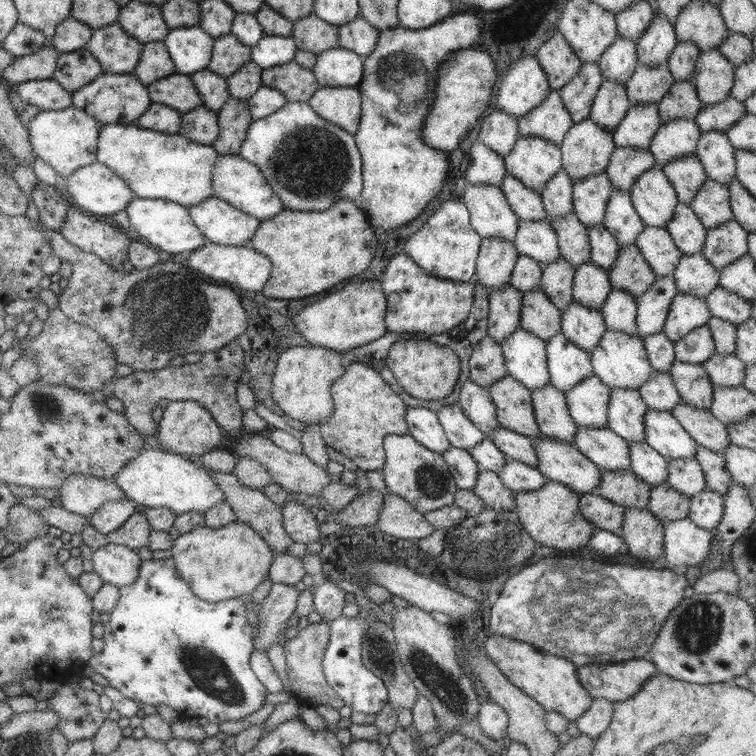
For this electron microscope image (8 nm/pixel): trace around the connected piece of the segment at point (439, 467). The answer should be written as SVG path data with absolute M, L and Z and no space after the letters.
M409 434L387 435L383 441L383 448L386 464L382 472L387 492L401 496L423 515L455 504L455 494L459 488L440 453L425 448Z

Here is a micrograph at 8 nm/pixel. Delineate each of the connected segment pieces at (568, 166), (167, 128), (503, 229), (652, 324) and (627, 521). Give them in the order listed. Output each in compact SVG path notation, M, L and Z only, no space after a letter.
M590 117L574 123L562 141L562 169L572 180L606 171L616 149L612 136Z
M152 103L135 124L140 128L176 134L180 130L180 126L182 126L182 115L175 108L164 104Z
M468 183L462 202L469 210L474 230L484 237L500 237L514 242L518 232L518 215L514 213L504 191L496 185Z
M673 275L657 276L650 288L635 298L637 334L640 337L644 338L663 331L676 293L678 291Z
M628 507L620 535L636 558L654 560L663 556L665 525L647 508Z

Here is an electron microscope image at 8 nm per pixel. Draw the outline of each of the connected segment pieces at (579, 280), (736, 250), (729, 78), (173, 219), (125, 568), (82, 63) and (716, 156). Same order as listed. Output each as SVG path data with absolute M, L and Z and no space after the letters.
M590 261L576 267L573 280L573 301L587 308L600 310L612 291L609 272Z
M734 218L708 229L702 253L718 271L749 252L748 231Z
M718 47L700 53L692 83L704 108L727 100L734 84L735 67Z
M134 198L126 207L131 222L130 231L133 237L143 240L155 247L162 254L180 254L192 252L208 242L205 235L194 224L188 207L164 199Z
M106 543L93 552L93 571L100 575L104 583L123 588L136 581L142 563L137 549Z
M86 48L69 53L59 53L56 70L52 78L56 79L68 92L90 84L103 70L98 59Z
M726 131L703 132L698 139L696 156L702 161L708 179L730 184L736 177L736 149Z

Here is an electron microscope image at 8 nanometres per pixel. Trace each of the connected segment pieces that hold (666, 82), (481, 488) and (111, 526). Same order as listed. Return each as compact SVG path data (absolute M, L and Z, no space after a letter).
M667 63L640 65L626 81L626 92L631 105L658 104L676 80Z
M479 469L473 491L484 501L488 509L500 511L514 508L515 493L504 486L497 472Z
M126 497L118 501L108 501L89 517L90 526L105 535L114 532L137 512L136 506L138 503Z

